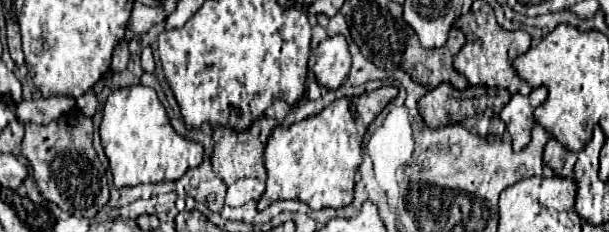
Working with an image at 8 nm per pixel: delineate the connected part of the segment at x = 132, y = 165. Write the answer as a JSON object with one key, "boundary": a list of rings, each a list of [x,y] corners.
{"boundary":[[[135,85],[115,89],[103,107],[103,121],[99,127],[101,143],[109,159],[115,187],[133,187],[139,183],[177,181],[185,171],[199,166],[204,148],[200,143],[187,141],[171,127],[157,93],[151,87]]]}

